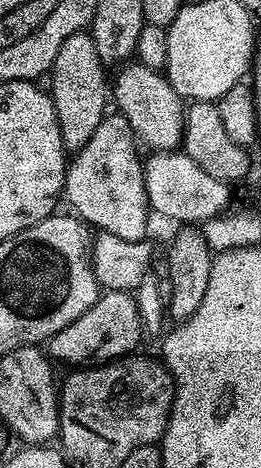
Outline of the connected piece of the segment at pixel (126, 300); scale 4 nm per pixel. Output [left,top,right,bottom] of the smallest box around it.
[48,291,144,365]

